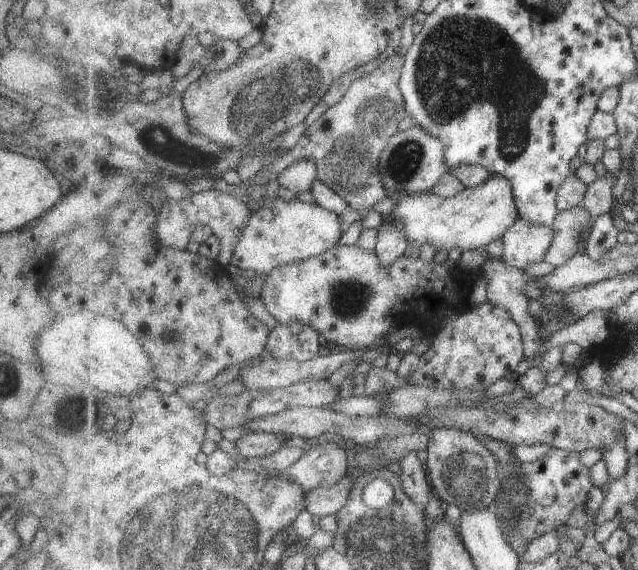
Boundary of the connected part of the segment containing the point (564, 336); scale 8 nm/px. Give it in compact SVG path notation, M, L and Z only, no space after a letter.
M593 310L578 322L561 328L553 335L546 337L542 350L546 352L551 347L577 344L586 350L604 345L611 335L611 325L607 310Z

